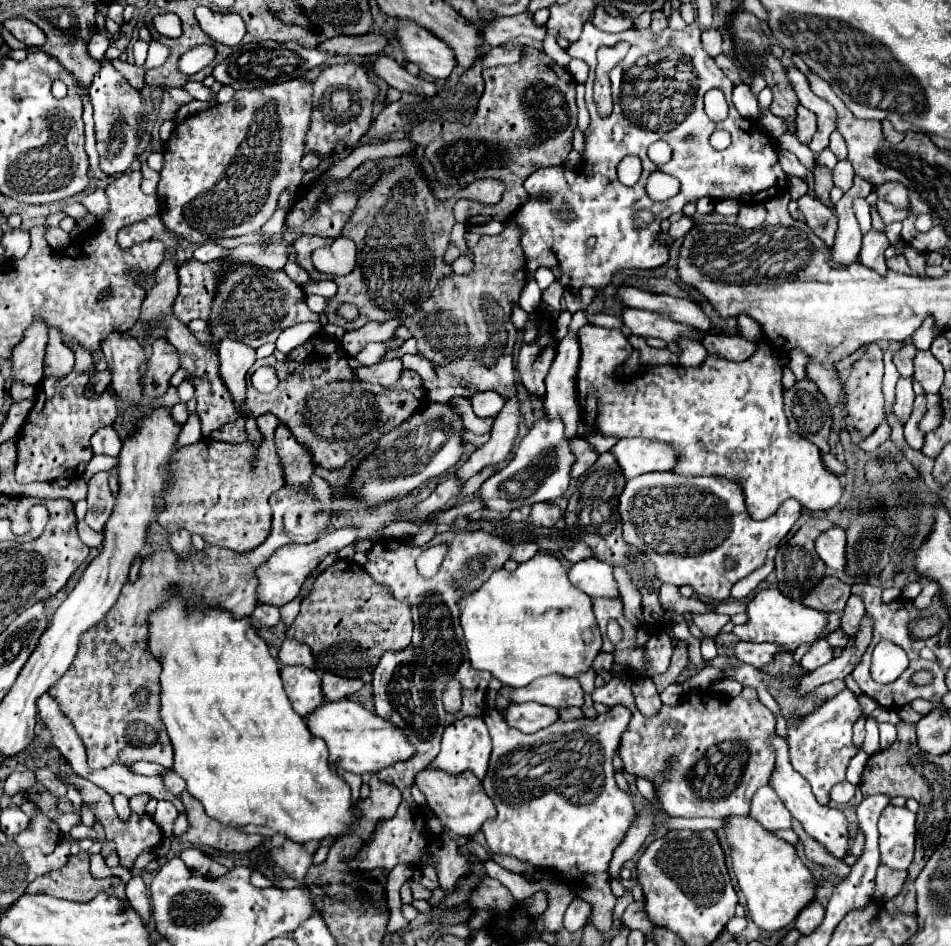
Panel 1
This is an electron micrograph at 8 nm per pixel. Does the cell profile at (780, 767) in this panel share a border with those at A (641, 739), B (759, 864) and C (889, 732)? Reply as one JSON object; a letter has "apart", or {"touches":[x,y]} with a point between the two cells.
{"A":{"touches":[774,755]},"B":"apart","C":"apart"}

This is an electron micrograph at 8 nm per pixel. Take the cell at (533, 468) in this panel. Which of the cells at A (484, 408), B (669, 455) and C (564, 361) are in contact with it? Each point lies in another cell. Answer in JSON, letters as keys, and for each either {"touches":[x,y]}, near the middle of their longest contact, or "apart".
{"A":"apart","B":"apart","C":{"touches":[562,424]}}

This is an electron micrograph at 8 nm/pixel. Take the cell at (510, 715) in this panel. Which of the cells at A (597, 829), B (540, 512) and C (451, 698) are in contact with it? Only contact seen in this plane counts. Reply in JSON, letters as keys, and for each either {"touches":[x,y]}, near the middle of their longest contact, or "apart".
{"A":{"touches":[525,732]},"B":"apart","C":"apart"}

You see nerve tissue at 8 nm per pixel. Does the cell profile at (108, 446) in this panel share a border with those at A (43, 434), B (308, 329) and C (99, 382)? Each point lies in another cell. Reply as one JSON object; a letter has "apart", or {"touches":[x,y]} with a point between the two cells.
{"A":{"touches":[102,426]},"B":"apart","C":"apart"}

